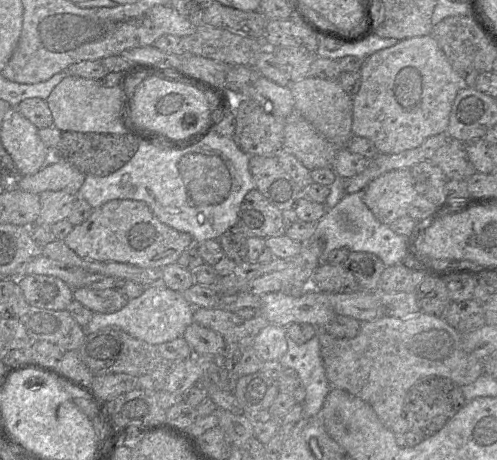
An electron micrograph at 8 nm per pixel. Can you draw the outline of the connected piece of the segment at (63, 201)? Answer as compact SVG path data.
M46 190L39 194L40 214L37 224L51 226L52 224L67 219L77 194L71 194L66 191Z

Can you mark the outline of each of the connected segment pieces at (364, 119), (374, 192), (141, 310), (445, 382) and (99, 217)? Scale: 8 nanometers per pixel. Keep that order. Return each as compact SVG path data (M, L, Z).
M429 34L399 40L365 59L361 86L352 97L352 134L371 140L379 154L419 147L428 137L445 133L454 99L462 87L437 41Z
M410 168L388 171L372 180L363 190L364 203L380 222L387 225L407 215L410 204L417 196Z
M154 284L146 286L139 297L128 299L126 305L117 312L94 313L83 329L85 334L91 334L104 327L117 327L136 339L159 345L183 336L185 329L194 322L194 308L182 293L173 291L163 284Z
M427 376L418 380L408 391L403 416L409 424L409 431L431 437L439 432L447 422L466 404L462 386L443 376Z
M114 199L93 208L90 216L73 226L63 241L84 259L153 269L176 263L184 250L195 245L190 234L162 223L145 202L132 199Z

